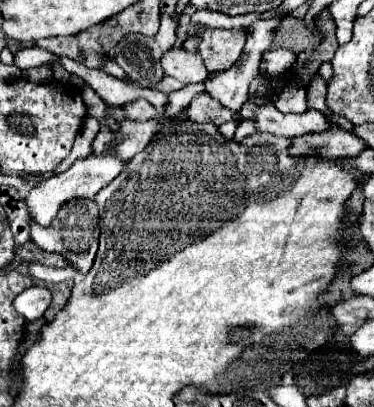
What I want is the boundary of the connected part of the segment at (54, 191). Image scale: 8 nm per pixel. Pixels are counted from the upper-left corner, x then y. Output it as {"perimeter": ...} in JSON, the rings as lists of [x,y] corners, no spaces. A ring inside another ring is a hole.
{"perimeter":[[[102,152],[100,156],[86,156],[86,158],[78,158],[66,172],[62,174],[54,174],[50,176],[48,180],[44,180],[42,184],[34,186],[30,192],[28,192],[28,208],[30,208],[30,216],[32,220],[36,220],[38,224],[42,226],[48,226],[58,208],[66,202],[66,200],[72,200],[72,198],[94,198],[102,188],[106,188],[122,170],[126,168],[126,162],[120,160],[116,156],[116,152]]]}

